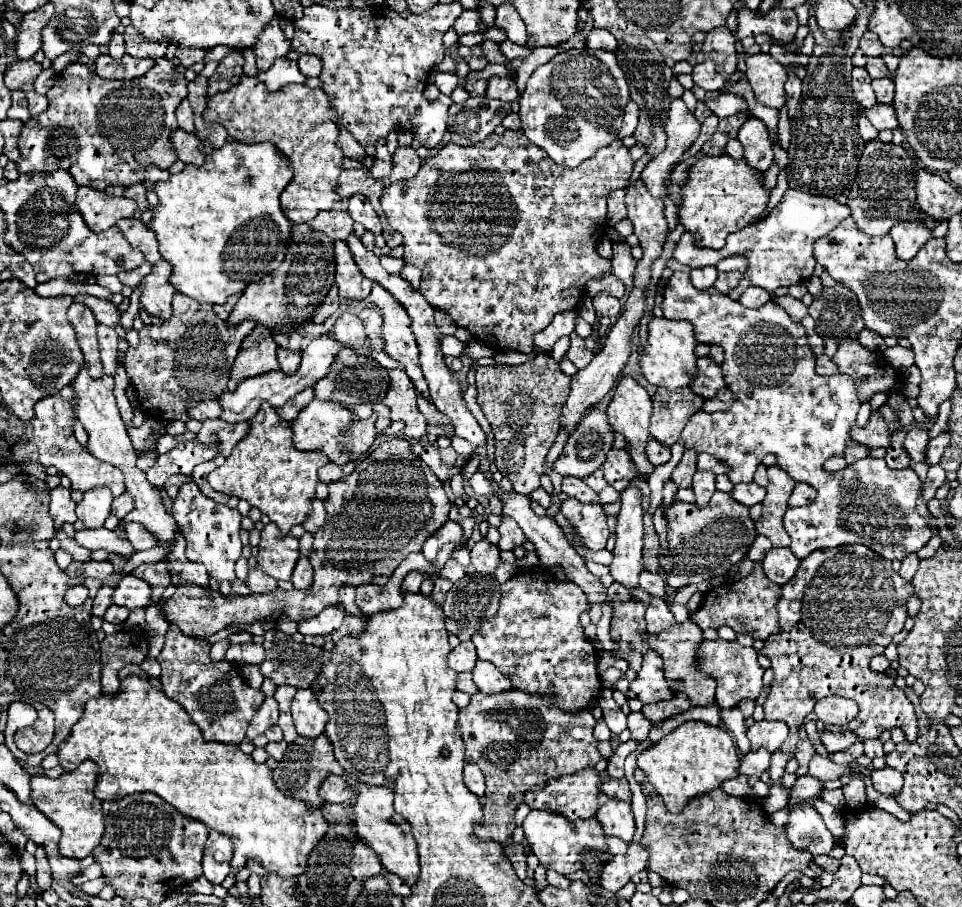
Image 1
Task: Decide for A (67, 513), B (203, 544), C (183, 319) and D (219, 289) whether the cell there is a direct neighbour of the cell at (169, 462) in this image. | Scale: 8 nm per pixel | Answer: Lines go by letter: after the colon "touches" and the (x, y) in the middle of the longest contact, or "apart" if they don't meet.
A: apart
B: touches (171, 506)
C: apart
D: apart

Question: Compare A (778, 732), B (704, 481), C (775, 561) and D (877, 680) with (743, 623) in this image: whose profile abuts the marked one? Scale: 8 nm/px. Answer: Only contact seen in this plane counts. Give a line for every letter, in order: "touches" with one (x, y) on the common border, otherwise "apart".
A: apart
B: apart
C: touches (768, 577)
D: touches (778, 615)

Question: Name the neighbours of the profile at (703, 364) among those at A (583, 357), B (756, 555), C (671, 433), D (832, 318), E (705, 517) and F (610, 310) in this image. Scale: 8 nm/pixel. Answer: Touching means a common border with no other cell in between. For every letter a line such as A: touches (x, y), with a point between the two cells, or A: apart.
A: apart
B: apart
C: touches (696, 393)
D: apart
E: apart
F: apart

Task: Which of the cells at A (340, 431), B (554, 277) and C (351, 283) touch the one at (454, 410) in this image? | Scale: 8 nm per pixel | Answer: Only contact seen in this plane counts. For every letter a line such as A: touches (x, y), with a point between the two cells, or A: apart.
A: apart
B: touches (426, 299)
C: touches (357, 264)

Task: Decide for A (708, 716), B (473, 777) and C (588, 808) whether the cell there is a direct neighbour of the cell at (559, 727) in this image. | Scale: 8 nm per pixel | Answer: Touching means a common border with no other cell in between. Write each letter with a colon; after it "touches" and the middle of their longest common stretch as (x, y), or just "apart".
A: apart
B: touches (481, 773)
C: touches (554, 778)

